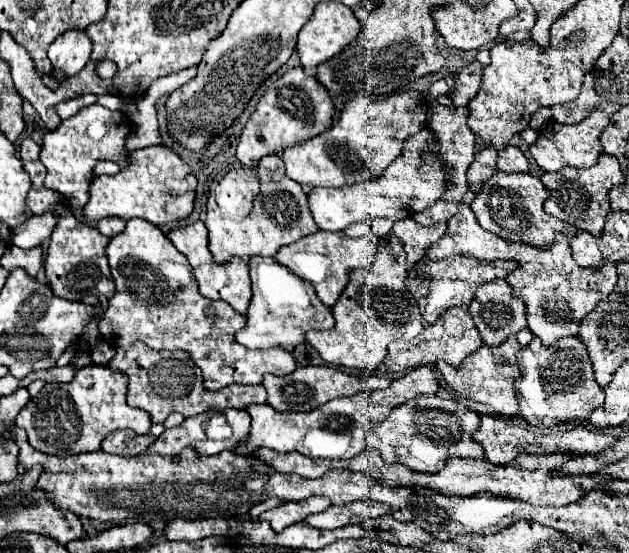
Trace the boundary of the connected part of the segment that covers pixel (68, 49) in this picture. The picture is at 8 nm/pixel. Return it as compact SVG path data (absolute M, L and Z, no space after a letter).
M69 30L49 46L49 60L53 70L61 70L65 78L75 76L89 62L89 54L91 40L81 30Z

